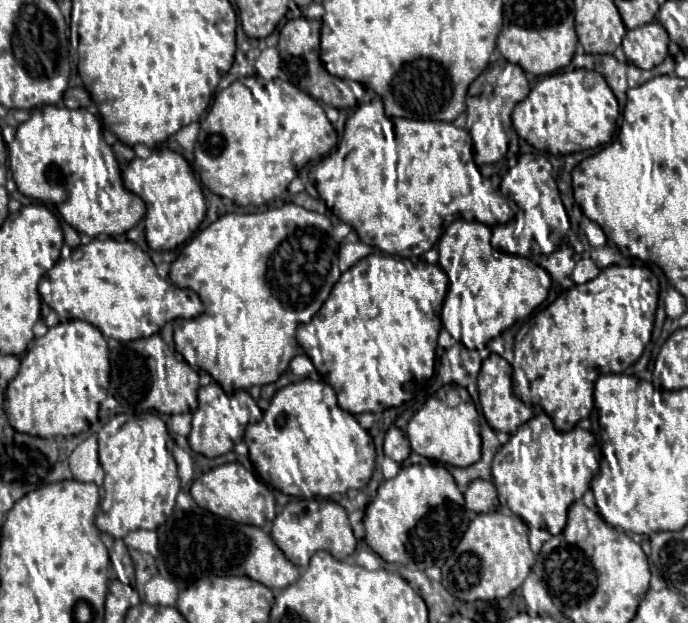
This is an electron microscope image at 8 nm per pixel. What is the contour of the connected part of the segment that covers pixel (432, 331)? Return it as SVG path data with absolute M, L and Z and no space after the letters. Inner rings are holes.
M369 254L347 272L341 274L333 286L331 296L309 323L301 324L296 340L315 364L321 377L333 386L339 406L349 414L383 412L409 402L435 374L437 336L441 322L425 314L423 308L441 308L449 288L447 274L427 262L413 263L387 254Z

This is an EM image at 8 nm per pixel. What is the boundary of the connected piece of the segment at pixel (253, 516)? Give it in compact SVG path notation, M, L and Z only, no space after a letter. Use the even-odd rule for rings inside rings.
M237 462L217 466L207 474L203 474L201 478L197 478L191 484L191 496L201 508L213 512L215 516L221 516L239 524L263 526L276 517L276 501L271 490L255 476L253 471L243 468Z

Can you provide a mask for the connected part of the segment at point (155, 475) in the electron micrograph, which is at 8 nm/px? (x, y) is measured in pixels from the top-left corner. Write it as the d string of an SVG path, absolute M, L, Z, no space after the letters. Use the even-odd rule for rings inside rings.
M119 414L101 428L97 438L99 462L105 470L105 482L103 482L105 496L101 500L97 528L101 532L111 534L113 538L125 538L133 530L139 530L139 528L155 530L157 526L161 526L167 520L167 516L173 512L173 506L179 494L177 464L167 448L173 440L167 432L165 422L157 414L145 414L135 420L127 418L125 414Z

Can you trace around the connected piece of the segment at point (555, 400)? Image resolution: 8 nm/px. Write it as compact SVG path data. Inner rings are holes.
M609 266L609 268L603 268L595 280L589 280L589 282L585 282L581 286L573 286L567 292L563 292L553 304L549 304L547 308L543 308L543 310L539 310L539 312L530 316L515 336L512 382L516 396L528 405L541 406L545 410L545 414L553 420L553 424L555 424L555 428L559 432L573 430L577 426L577 422L587 418L591 414L591 410L593 410L593 386L595 386L595 380L601 374L607 374L607 372L615 372L615 374L617 372L625 372L643 354L647 342L651 340L651 330L653 330L653 320L655 320L655 308L657 308L658 304L658 293L659 281L647 266Z

